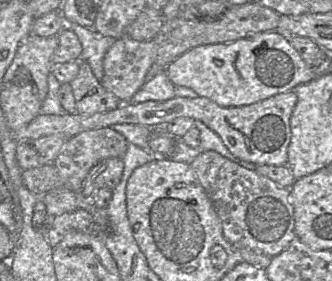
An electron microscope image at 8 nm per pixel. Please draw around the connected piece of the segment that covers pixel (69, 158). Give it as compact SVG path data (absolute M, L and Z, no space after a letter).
M111 126L87 130L67 138L53 162L62 180L62 187L72 191L81 191L84 180L92 167L107 158L123 158L127 147L128 142L125 137Z

